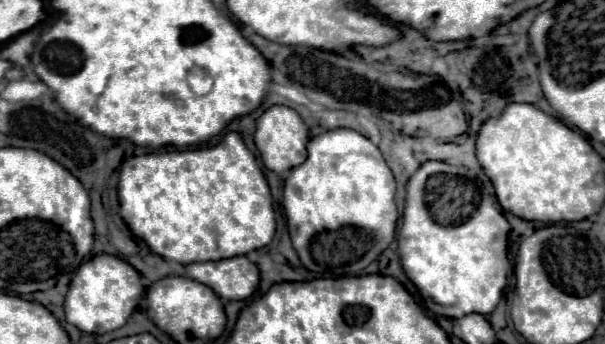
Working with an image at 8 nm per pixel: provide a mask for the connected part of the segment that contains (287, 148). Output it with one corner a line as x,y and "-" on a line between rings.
270,106
264,114
256,120
254,142
260,150
262,162
272,172
290,170
306,160
306,142
308,142
308,126
300,118
300,114
288,106

